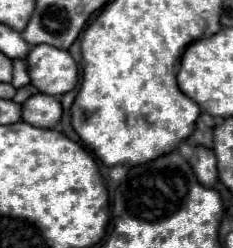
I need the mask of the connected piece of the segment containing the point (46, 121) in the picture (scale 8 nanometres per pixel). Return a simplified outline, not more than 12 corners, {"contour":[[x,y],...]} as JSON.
{"contour":[[31,96],[21,108],[23,122],[51,128],[61,118],[55,96]]}

